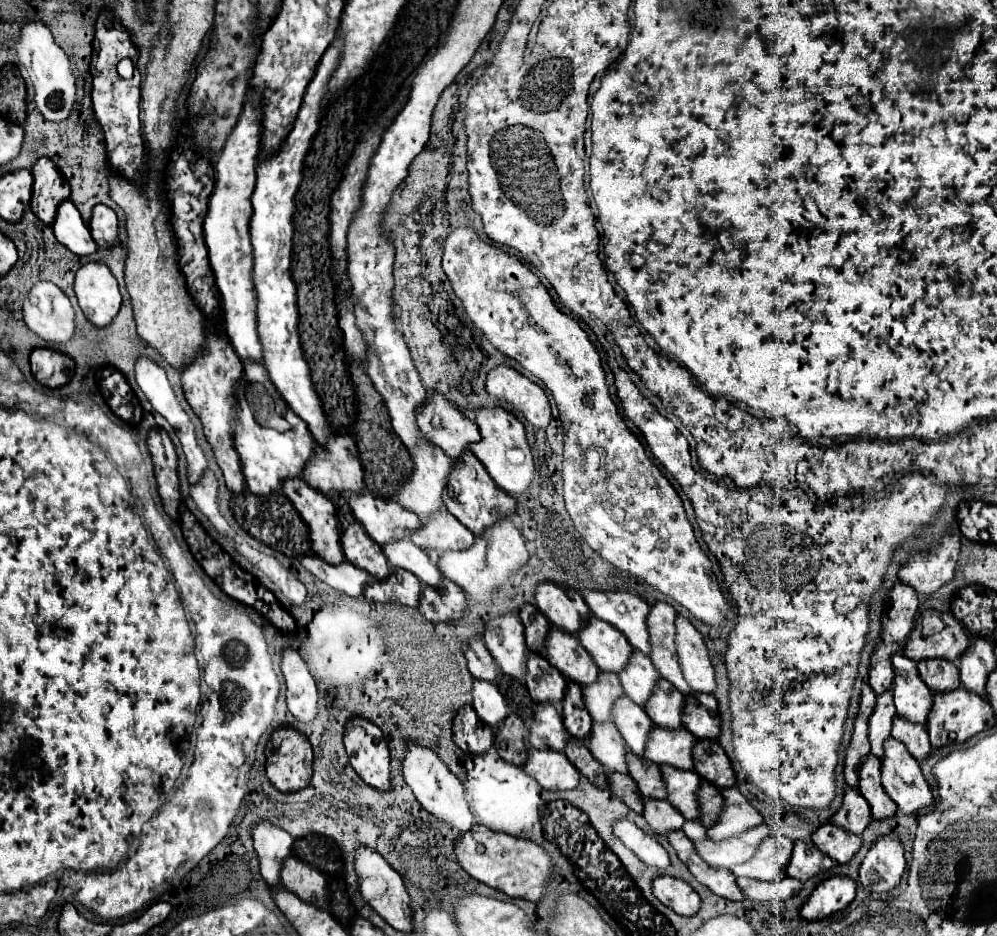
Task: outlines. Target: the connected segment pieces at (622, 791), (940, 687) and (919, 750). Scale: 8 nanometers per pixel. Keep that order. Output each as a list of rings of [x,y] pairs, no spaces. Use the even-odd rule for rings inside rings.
[[[607,773],[607,781],[611,791],[623,799],[633,811],[641,813],[643,811],[643,797],[637,791],[635,781],[629,777],[629,773]]]
[[[925,659],[917,663],[919,675],[925,681],[925,685],[933,691],[953,691],[961,685],[957,665],[947,659]]]
[[[895,715],[891,735],[895,739],[899,739],[917,761],[923,761],[931,753],[929,735],[925,731],[925,725],[921,725],[921,723],[909,723],[907,719]]]

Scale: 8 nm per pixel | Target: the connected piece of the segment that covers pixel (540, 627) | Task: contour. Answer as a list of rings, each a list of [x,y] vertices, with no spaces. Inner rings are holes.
[[[525,603],[519,609],[519,617],[525,627],[525,639],[529,651],[545,653],[545,637],[549,631],[549,621],[545,619],[545,615],[533,603]]]

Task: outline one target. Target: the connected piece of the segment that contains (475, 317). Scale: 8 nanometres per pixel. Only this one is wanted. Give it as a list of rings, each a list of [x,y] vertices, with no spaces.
[[[459,227],[447,237],[443,271],[449,277],[455,295],[463,301],[469,319],[487,335],[487,339],[501,353],[519,361],[523,369],[541,379],[553,393],[565,431],[565,459],[561,469],[565,505],[573,525],[583,535],[583,539],[591,545],[593,551],[613,563],[619,571],[627,571],[653,585],[661,593],[673,597],[703,623],[719,625],[725,619],[729,605],[719,589],[717,577],[711,571],[711,561],[701,551],[693,535],[693,527],[685,517],[681,497],[669,479],[659,471],[659,467],[647,457],[641,441],[619,417],[617,407],[607,391],[599,353],[591,345],[587,333],[575,319],[559,311],[535,273],[531,273],[517,257],[503,249],[493,249],[493,245],[479,239],[471,227]]]

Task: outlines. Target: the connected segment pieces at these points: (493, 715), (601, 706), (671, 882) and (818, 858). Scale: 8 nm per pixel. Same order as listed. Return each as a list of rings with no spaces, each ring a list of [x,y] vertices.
[[[475,679],[471,695],[473,695],[473,709],[477,711],[481,721],[485,721],[487,725],[495,727],[499,721],[507,717],[505,701],[493,683]]]
[[[599,671],[595,683],[583,687],[583,701],[587,703],[587,711],[591,711],[593,721],[609,721],[613,701],[621,695],[623,687],[619,677],[607,671]]]
[[[669,875],[655,877],[653,895],[679,915],[695,915],[699,911],[699,895],[683,879]]]
[[[795,841],[791,859],[787,863],[787,875],[795,877],[799,881],[807,881],[809,877],[831,869],[835,865],[835,861],[827,855],[823,855],[815,845],[807,843],[807,841]]]

